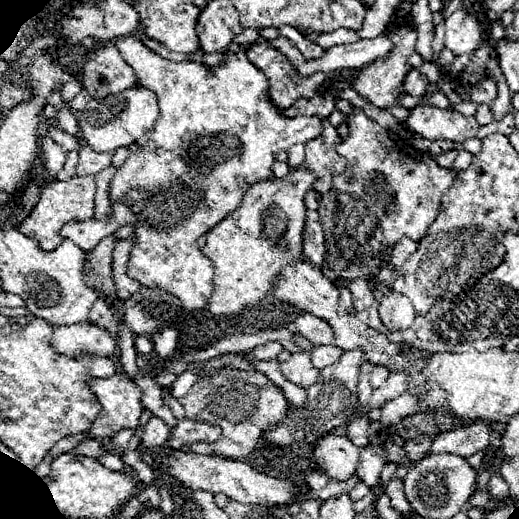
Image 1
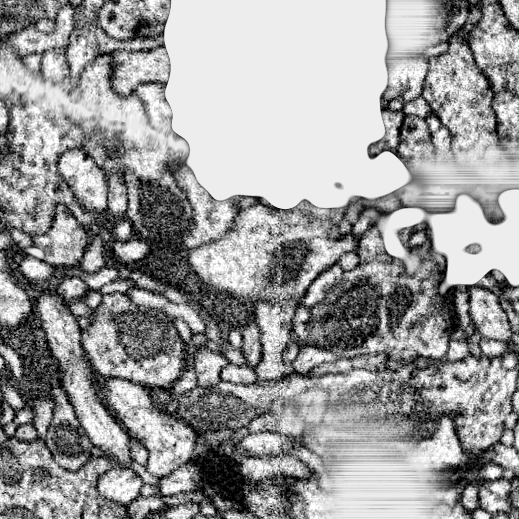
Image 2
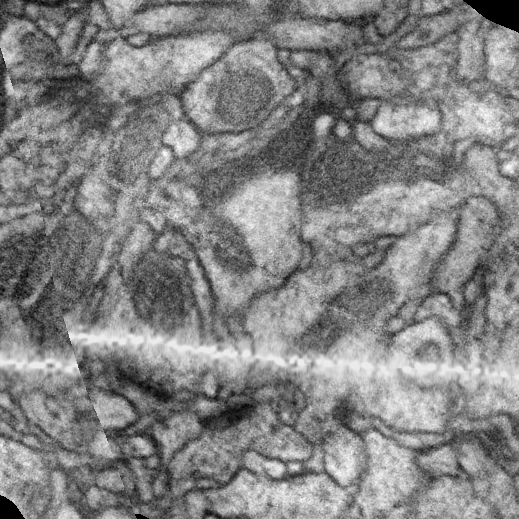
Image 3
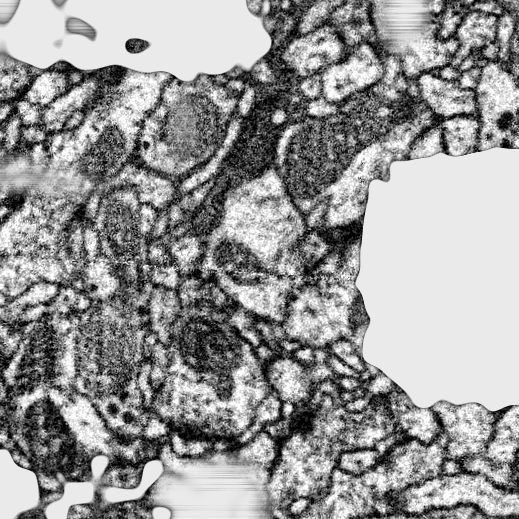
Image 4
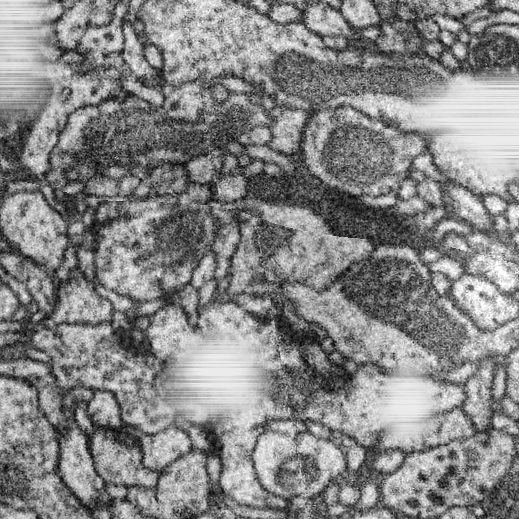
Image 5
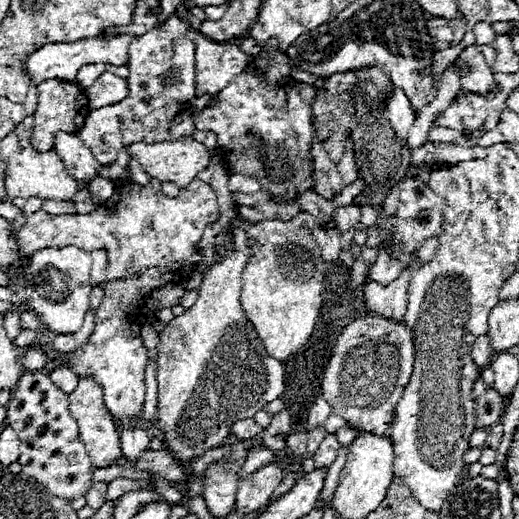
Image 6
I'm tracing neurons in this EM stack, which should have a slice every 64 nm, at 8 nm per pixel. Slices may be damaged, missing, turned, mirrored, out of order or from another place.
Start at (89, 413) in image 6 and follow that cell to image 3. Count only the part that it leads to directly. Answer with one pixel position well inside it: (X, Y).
(478, 221)

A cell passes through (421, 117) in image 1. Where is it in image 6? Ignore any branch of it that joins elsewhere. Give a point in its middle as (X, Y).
(298, 6)

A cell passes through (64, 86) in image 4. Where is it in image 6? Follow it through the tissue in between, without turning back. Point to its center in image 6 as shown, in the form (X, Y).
(507, 371)

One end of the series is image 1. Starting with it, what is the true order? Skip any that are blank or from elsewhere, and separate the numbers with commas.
1, 2, 3, 4, 5, 6

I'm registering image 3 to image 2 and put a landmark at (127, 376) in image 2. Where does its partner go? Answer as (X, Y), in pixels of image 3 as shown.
(214, 66)

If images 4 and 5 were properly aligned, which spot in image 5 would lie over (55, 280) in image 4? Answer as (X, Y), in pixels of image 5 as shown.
(173, 64)

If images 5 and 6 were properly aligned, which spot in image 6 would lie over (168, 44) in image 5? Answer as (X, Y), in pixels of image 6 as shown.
(471, 179)

